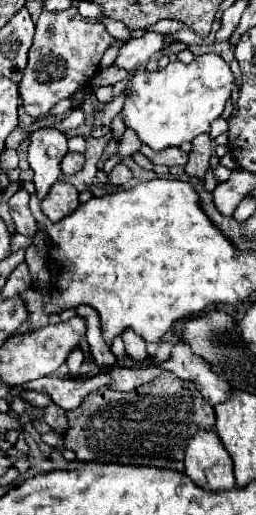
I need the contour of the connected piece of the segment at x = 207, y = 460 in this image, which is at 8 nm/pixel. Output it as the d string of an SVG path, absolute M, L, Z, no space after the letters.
M198 430L196 438L192 438L192 442L188 442L186 446L186 456L184 456L184 466L186 466L186 474L190 474L190 478L208 488L208 490L230 490L236 482L234 482L234 464L230 454L226 452L226 448L222 446L216 430Z

